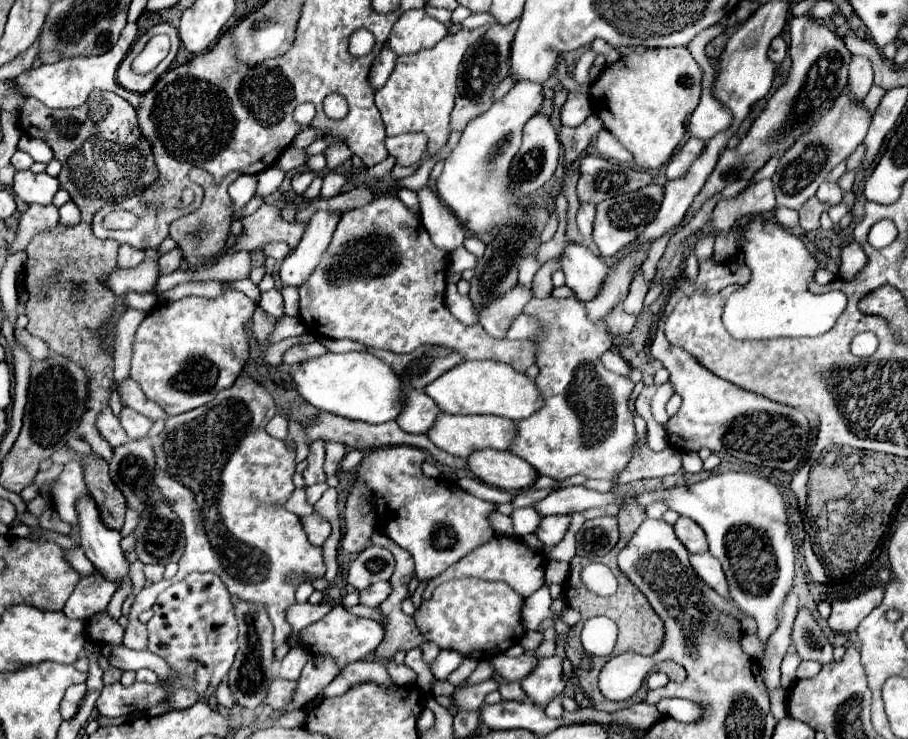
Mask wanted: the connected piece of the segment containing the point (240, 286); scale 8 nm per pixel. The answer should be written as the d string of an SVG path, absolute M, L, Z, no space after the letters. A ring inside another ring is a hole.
M237 280L237 282L229 282L231 288L241 290L243 294L247 294L251 300L259 300L259 288L251 282L251 280Z

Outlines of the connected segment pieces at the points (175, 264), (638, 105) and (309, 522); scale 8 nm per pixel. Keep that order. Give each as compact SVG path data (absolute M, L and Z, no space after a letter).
M175 248L175 250L171 250L171 252L167 252L167 254L163 254L159 258L161 274L171 274L171 272L179 270L181 264L183 264L183 252L181 252L181 248Z
M655 48L645 52L623 54L615 64L605 66L599 78L591 84L589 102L593 112L601 118L603 126L613 132L613 136L635 154L635 164L643 170L659 168L665 164L683 142L687 132L687 118L699 104L701 94L701 68L693 60L687 48Z
M313 512L313 514L309 514L309 516L303 516L303 518L301 518L301 524L303 524L303 528L305 528L307 536L309 536L309 542L311 542L313 546L323 546L323 542L325 542L325 540L329 538L329 534L331 534L331 524L329 524L329 520L327 520L325 516L317 514L317 512Z

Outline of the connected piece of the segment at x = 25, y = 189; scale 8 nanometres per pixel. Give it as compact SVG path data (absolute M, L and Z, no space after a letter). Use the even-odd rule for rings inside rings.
M21 170L15 174L15 184L13 184L13 192L23 198L27 204L51 204L49 200L53 200L53 196L59 190L59 180L49 176L47 172L35 174L31 170ZM37 200L47 200L47 202L37 202Z

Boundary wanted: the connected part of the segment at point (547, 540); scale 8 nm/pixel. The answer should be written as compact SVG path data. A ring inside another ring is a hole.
M545 516L535 530L535 536L545 546L555 546L565 536L569 522L571 522L569 516Z

